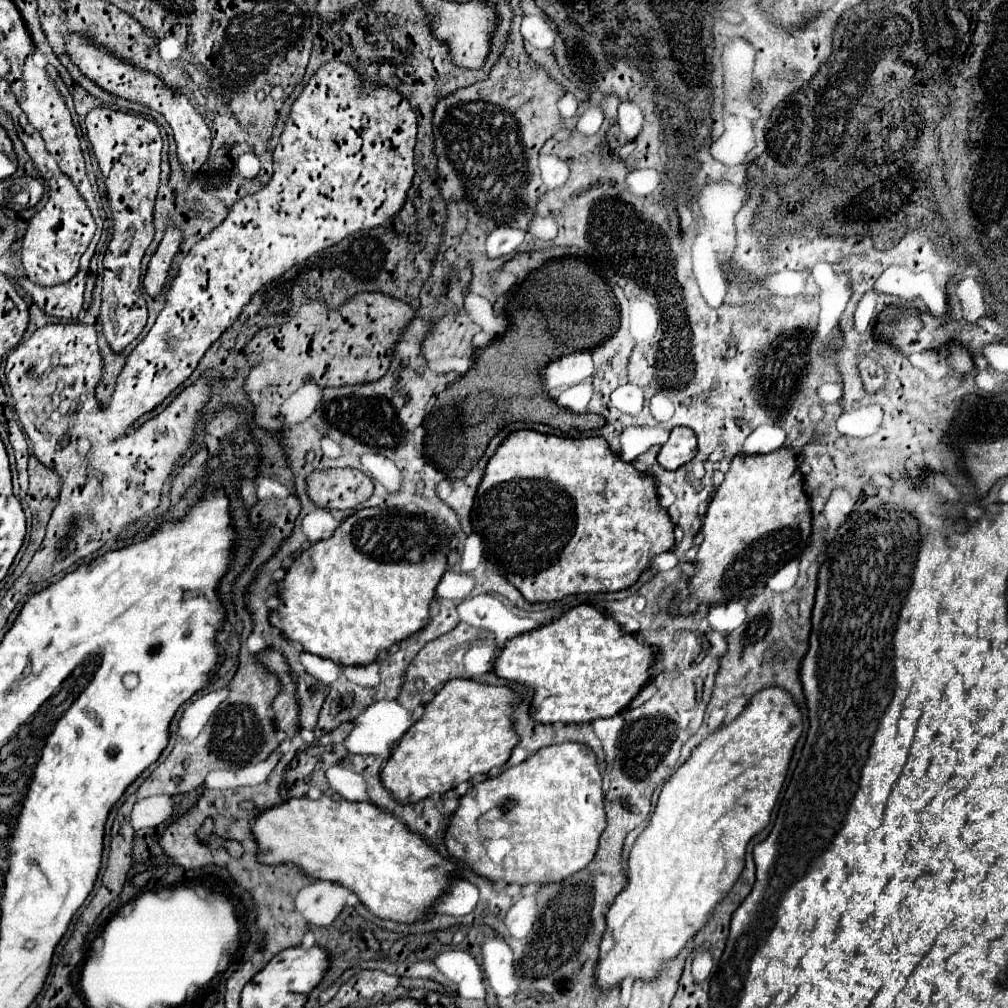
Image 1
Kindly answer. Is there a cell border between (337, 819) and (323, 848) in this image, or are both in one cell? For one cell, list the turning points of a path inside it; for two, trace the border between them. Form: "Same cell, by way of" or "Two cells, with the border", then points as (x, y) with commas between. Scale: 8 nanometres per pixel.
Same cell, by way of (332, 835)

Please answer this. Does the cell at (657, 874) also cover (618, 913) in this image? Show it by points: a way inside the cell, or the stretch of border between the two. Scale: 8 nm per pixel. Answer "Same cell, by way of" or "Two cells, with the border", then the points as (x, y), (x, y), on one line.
Same cell, by way of (645, 900)

